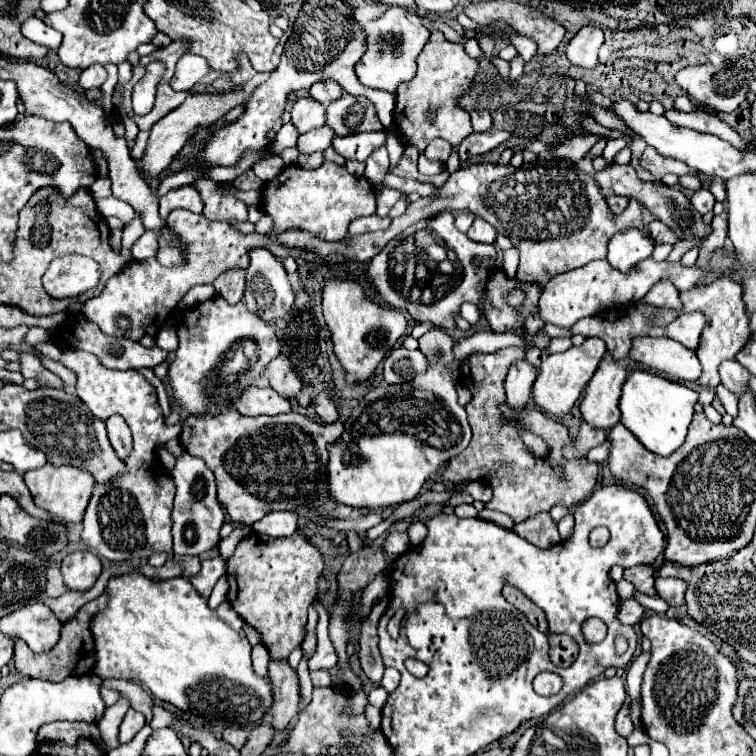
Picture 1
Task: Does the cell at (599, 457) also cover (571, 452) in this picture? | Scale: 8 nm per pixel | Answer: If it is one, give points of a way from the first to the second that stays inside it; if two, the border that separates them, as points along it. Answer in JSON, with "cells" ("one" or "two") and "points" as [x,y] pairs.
{"cells":"two","points":[[587,456],[587,453],[591,449],[594,449],[595,447],[601,445],[601,443],[604,443],[607,437]]}

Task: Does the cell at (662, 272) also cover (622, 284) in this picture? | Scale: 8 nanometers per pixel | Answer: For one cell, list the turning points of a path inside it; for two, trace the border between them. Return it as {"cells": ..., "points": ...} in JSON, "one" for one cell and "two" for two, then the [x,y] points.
{"cells":"one","points":[[642,277]]}

